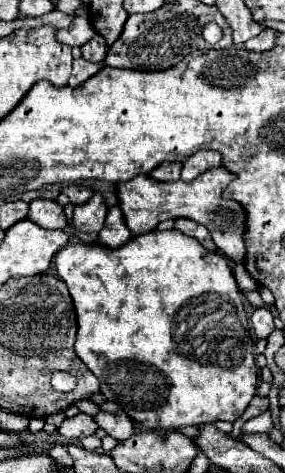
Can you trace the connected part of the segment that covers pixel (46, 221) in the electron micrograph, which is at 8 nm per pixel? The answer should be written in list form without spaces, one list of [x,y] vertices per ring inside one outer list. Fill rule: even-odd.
[[[51,199],[31,201],[31,209],[29,209],[27,219],[31,219],[33,223],[37,223],[45,229],[65,229],[67,227],[67,217],[63,213],[63,207]]]

